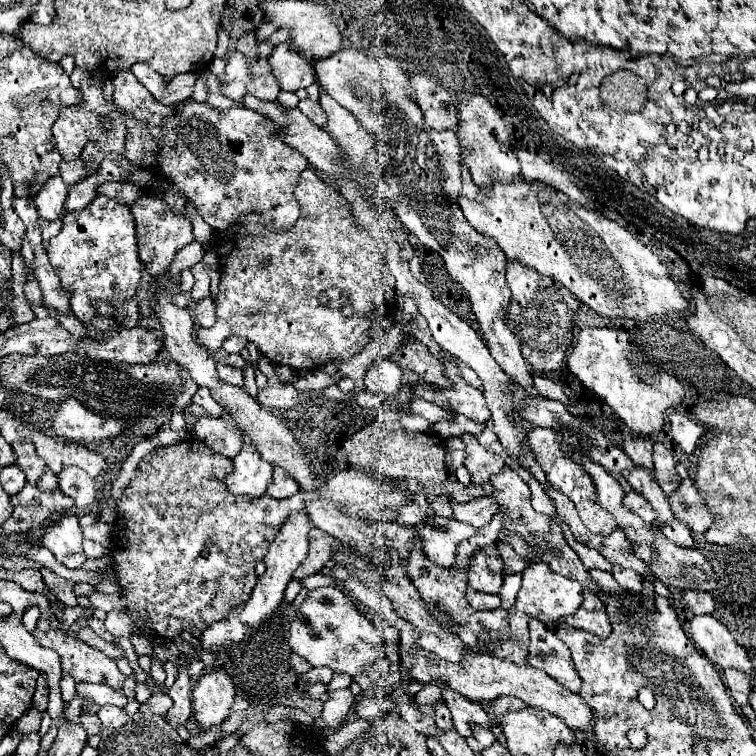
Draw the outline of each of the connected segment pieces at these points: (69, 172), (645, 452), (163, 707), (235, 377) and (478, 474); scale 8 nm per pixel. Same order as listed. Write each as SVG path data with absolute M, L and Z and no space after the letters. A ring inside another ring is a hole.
M82 157L73 163L65 163L65 161L62 161L59 168L61 177L68 186L77 183L89 169L94 173L98 173L99 171L99 167L95 161L88 161L84 164L84 162L82 163Z
M625 439L623 451L633 459L635 465L653 467L653 443L651 439Z
M153 693L153 697L141 705L141 711L151 715L165 715L171 707L171 697L167 693Z
M217 365L217 373L225 383L233 383L233 385L243 385L243 371L229 367L229 365Z
M463 435L461 437L463 443L467 445L465 453L467 453L467 461L465 467L471 473L471 481L473 485L481 487L483 483L489 483L491 475L501 473L501 469L505 467L505 463L501 461L501 457L493 457L493 453L489 453L487 449L483 449L473 435Z

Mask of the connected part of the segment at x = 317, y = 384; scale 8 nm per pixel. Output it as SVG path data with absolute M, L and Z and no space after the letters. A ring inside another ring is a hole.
M313 370L312 373L309 372L306 376L297 376L293 380L292 385L300 391L309 391L309 390L322 390L326 386L334 384L333 378L331 375L321 372L322 370Z

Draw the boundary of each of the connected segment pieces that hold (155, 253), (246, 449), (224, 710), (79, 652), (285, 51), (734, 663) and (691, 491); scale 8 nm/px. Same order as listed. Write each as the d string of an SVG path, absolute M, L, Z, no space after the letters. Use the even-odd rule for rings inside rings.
M143 191L129 209L135 215L141 263L145 265L145 271L151 275L151 279L157 281L167 275L173 257L193 241L193 227L183 215L175 215L169 205L155 195L155 191Z
M243 443L241 453L233 459L233 463L235 471L227 477L229 491L251 499L265 495L267 487L273 483L273 469L267 461L261 461L253 445Z
M213 669L211 673L205 673L193 689L193 717L201 727L205 717L203 729L209 729L211 725L221 725L231 713L233 699L233 679L227 675L225 669Z
M35 629L33 637L39 641L39 645L55 649L61 655L63 675L73 675L75 681L107 683L113 689L123 687L125 675L117 669L115 661L101 651L57 629L49 629L45 633Z
M285 43L277 45L267 57L273 75L279 79L283 91L297 91L313 85L315 75L311 63L307 63L299 53L295 53ZM279 47L279 51L277 51Z
M713 615L693 617L689 621L689 631L697 647L721 669L733 667L743 671L751 679L755 677L755 669L749 659L749 653L733 641L733 635L729 633L729 629Z
M691 479L681 481L673 497L669 497L669 505L675 519L683 521L693 535L701 535L707 531L711 523L711 513L701 501L701 495L697 495L697 485Z

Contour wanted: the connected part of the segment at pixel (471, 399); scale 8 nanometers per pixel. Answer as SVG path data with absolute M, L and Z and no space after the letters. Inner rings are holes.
M459 377L459 385L453 385L453 389L449 387L449 393L443 393L449 407L453 409L453 413L465 415L475 423L483 423L489 421L491 411L485 405L485 397L479 389L475 389L473 385L469 385L465 379Z

